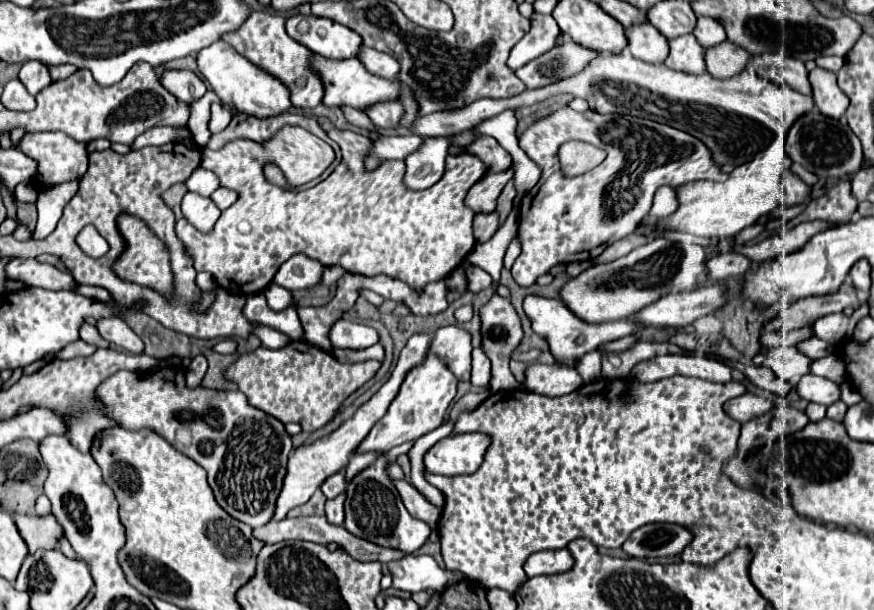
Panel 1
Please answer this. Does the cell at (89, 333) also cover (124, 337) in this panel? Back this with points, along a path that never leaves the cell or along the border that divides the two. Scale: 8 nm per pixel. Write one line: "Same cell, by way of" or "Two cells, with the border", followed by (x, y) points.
Two cells, with the border (95, 326), (96, 328), (98, 328), (99, 335), (102, 335), (103, 339), (106, 339), (109, 343), (111, 343), (112, 346)

